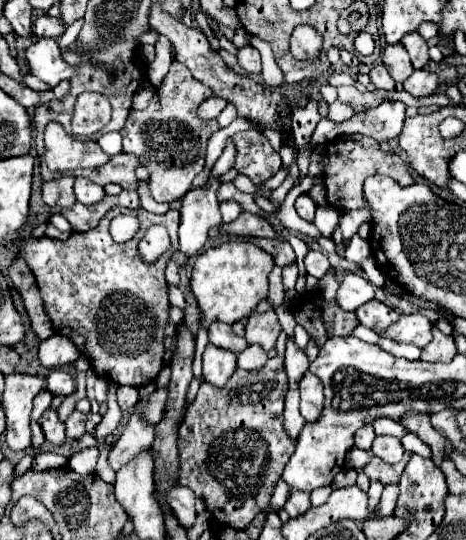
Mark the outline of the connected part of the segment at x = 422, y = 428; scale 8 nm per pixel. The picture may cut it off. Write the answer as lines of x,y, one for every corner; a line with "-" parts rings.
406,413
406,417
402,417
400,421
410,433
418,435
430,449
432,449
432,463
436,467
440,467
440,463
444,461
444,455
446,455
446,437
440,435
432,423
430,423
430,413

